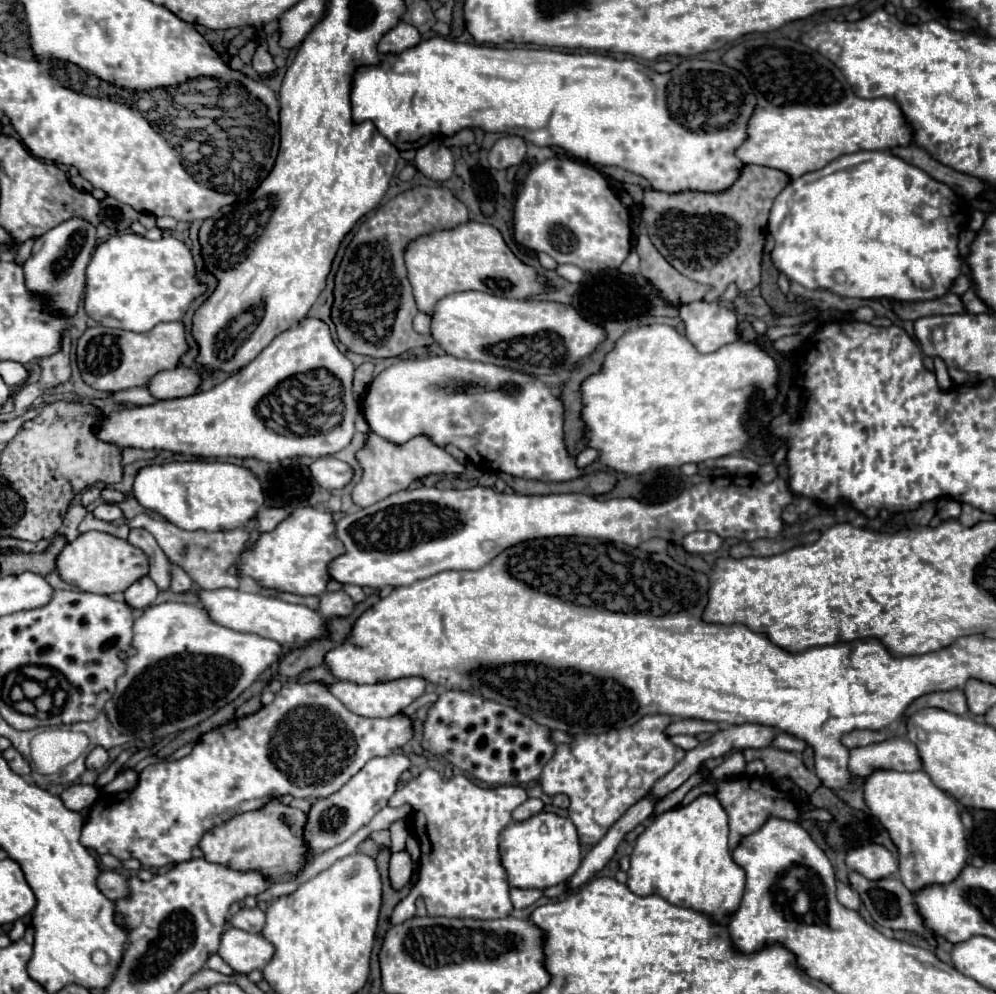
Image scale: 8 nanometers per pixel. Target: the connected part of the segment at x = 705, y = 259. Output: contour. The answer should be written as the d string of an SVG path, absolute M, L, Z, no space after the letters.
M745 164L741 168L739 178L733 186L729 186L723 192L657 192L657 190L645 190L643 194L643 222L647 226L647 234L653 242L653 246L659 250L659 254L683 276L709 286L705 300L717 302L719 296L727 290L729 284L737 284L739 292L745 294L759 286L761 282L761 256L763 256L763 242L767 234L767 218L771 204L775 196L787 186L791 178L781 172L767 166L753 166Z

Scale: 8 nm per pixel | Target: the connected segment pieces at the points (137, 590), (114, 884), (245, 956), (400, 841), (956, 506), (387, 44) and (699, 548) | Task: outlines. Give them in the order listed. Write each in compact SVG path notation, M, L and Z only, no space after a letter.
M143 576L125 590L125 602L133 608L147 608L149 604L153 604L157 594L159 590L155 582L149 576Z
M101 870L97 876L97 888L109 898L109 900L117 900L117 898L125 898L127 896L127 878L117 874L115 870Z
M229 928L221 934L221 944L217 954L241 974L251 970L263 970L263 966L273 956L273 946L261 934L249 934L245 930Z
M404 820L395 821L389 828L391 832L391 853L399 852L406 848L406 840L409 836L409 829Z
M943 498L937 504L937 513L941 521L946 521L948 519L955 519L958 518L961 514L962 507L961 503Z
M399 22L395 28L383 34L383 38L377 42L377 50L379 54L389 54L389 52L397 54L397 52L403 52L405 48L415 46L417 42L421 42L417 28L407 22Z
M693 532L687 534L681 544L691 554L711 554L719 550L721 542L723 538L719 538L715 532Z

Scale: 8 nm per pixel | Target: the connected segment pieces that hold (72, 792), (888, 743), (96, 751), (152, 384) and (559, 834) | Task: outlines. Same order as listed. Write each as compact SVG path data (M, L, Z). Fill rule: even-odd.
M73 784L67 790L63 790L63 794L59 796L61 802L65 804L65 808L81 812L83 808L89 808L95 798L97 798L97 788L95 786L81 786L81 784Z
M889 738L877 744L849 750L849 772L867 778L875 770L913 772L921 768L917 748L903 738Z
M97 746L97 748L93 748L93 750L89 752L89 756L85 758L85 766L87 766L87 770L101 770L101 768L107 764L107 760L109 760L107 750L101 748L101 746Z
M179 366L179 368L173 368L173 370L157 372L149 380L147 390L157 400L167 400L167 398L181 398L181 396L195 394L199 384L201 384L199 372Z
M541 812L525 822L511 822L501 832L501 864L507 872L509 886L515 888L549 888L569 880L581 864L581 844L569 818Z

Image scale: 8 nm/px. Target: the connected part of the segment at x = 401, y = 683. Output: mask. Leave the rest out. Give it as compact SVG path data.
M399 678L391 682L379 682L379 684L353 684L353 682L335 682L329 690L335 698L343 702L347 710L353 714L361 714L367 718L387 718L399 714L403 708L407 708L415 698L419 698L425 692L427 682L423 678Z

